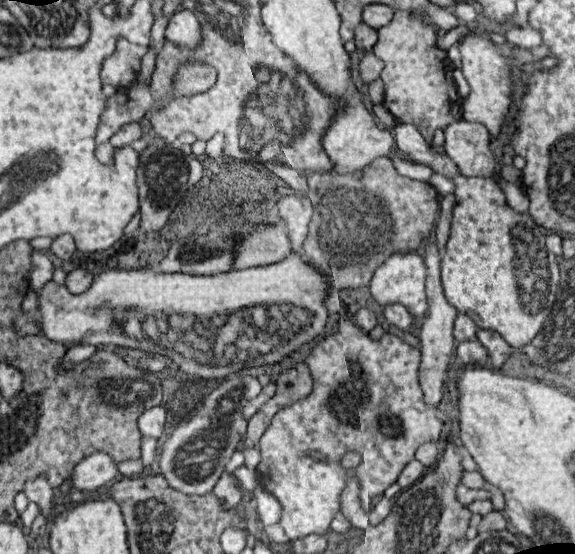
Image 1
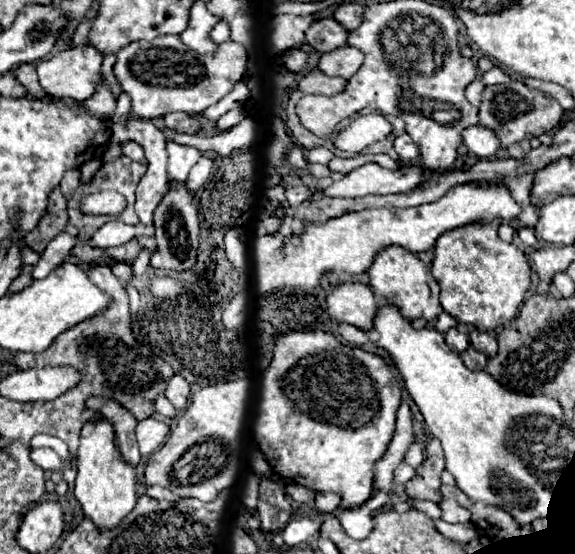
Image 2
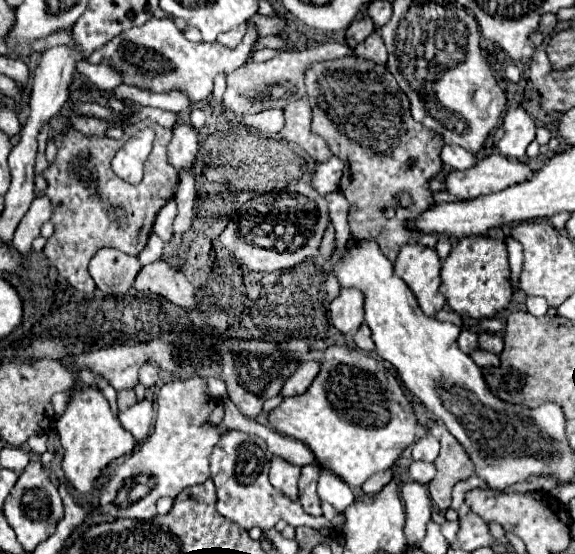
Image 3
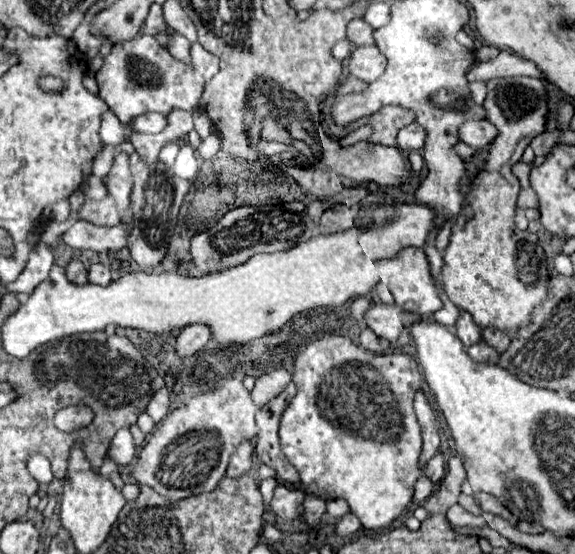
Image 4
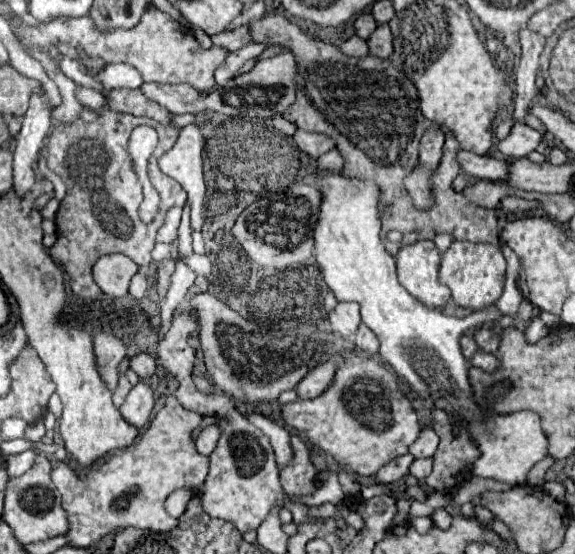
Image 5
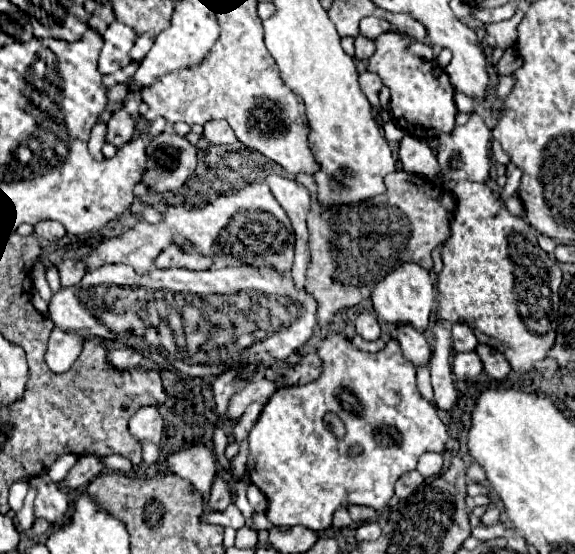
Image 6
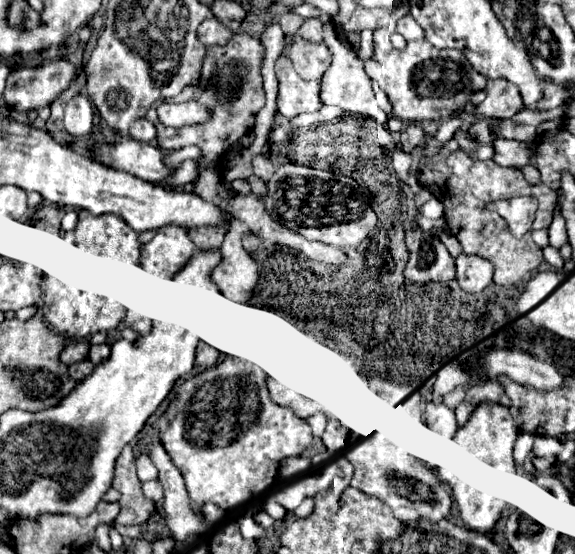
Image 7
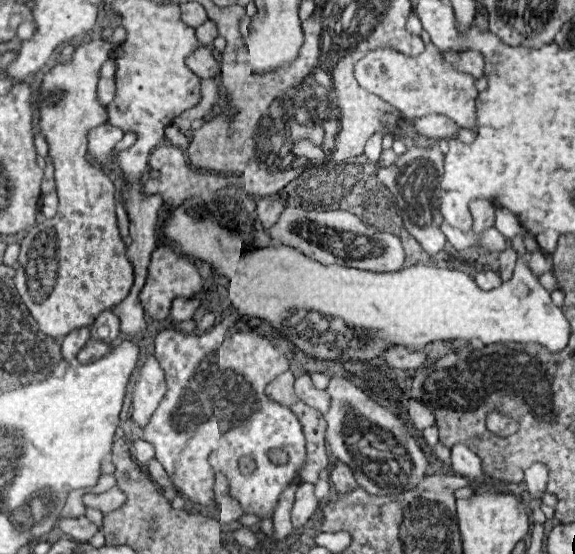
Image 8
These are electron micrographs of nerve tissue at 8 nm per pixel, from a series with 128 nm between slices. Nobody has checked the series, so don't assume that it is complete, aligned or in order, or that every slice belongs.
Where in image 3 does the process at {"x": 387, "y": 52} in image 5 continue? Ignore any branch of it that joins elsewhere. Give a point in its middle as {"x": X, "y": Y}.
{"x": 374, "y": 49}

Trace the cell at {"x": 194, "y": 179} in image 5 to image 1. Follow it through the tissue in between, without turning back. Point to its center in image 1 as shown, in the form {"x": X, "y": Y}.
{"x": 124, "y": 138}

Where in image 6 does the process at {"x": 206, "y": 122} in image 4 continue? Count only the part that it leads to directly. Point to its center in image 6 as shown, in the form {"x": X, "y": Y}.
{"x": 219, "y": 132}

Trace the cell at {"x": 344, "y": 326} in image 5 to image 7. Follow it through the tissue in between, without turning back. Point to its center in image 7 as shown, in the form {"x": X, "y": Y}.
{"x": 235, "y": 278}

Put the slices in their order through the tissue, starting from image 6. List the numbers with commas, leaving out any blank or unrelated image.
6, 1, 8, 4, 2, 7, 3, 5

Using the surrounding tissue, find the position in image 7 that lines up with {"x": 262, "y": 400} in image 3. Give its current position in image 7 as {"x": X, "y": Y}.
{"x": 311, "y": 417}

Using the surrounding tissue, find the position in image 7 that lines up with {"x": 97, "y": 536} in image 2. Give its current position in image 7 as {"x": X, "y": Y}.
{"x": 486, "y": 552}

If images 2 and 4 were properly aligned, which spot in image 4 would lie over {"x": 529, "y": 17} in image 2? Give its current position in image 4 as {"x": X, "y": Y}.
{"x": 537, "y": 10}

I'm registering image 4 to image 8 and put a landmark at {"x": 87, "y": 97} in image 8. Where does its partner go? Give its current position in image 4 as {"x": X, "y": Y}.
{"x": 483, "y": 100}

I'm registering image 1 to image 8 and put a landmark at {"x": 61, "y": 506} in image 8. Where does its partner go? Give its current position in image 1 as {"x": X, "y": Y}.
{"x": 511, "y": 506}

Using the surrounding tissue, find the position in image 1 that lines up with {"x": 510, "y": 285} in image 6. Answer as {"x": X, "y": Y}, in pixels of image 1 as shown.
{"x": 508, "y": 274}

